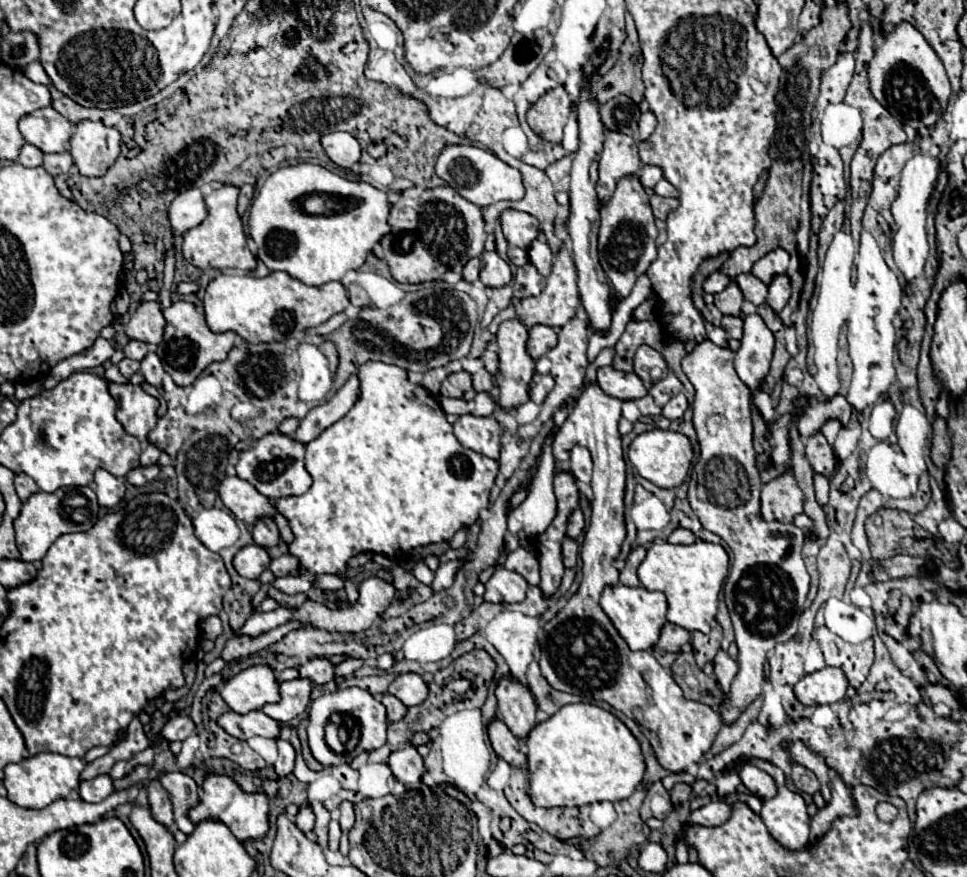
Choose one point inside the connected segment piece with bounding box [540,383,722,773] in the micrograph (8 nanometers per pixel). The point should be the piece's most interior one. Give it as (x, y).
(582, 654)

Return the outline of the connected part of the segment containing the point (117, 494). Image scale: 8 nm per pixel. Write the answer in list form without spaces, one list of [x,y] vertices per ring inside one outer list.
[[[96,469],[94,473],[94,491],[102,507],[114,507],[124,497],[124,481],[108,473],[106,469]]]

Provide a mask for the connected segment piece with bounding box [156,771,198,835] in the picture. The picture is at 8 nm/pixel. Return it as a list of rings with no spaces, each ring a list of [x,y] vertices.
[[[160,771],[156,781],[170,793],[172,797],[172,805],[174,805],[174,823],[182,833],[192,833],[194,831],[194,823],[188,821],[188,817],[184,815],[184,811],[188,811],[188,807],[192,807],[192,803],[196,803],[196,795],[198,795],[198,785],[194,783],[192,777],[188,777],[182,771]]]

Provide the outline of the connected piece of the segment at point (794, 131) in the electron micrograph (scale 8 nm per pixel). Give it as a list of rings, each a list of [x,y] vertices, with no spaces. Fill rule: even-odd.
[[[836,5],[832,9],[822,9],[820,13],[820,25],[812,27],[806,35],[802,35],[802,41],[794,43],[790,49],[786,49],[778,61],[786,73],[786,79],[776,95],[776,101],[782,111],[780,127],[776,129],[776,135],[770,145],[772,153],[772,167],[770,175],[764,187],[762,197],[756,203],[756,245],[752,247],[738,247],[734,249],[734,255],[722,263],[720,273],[728,275],[730,279],[748,273],[752,269],[752,263],[756,259],[764,257],[772,247],[784,247],[790,255],[796,253],[796,229],[798,229],[798,217],[800,217],[800,199],[802,199],[802,153],[808,151],[808,139],[810,139],[810,125],[812,125],[812,109],[820,93],[820,75],[824,69],[828,69],[832,63],[836,63],[836,57],[840,53],[840,45],[852,27],[848,19],[848,7]]]

